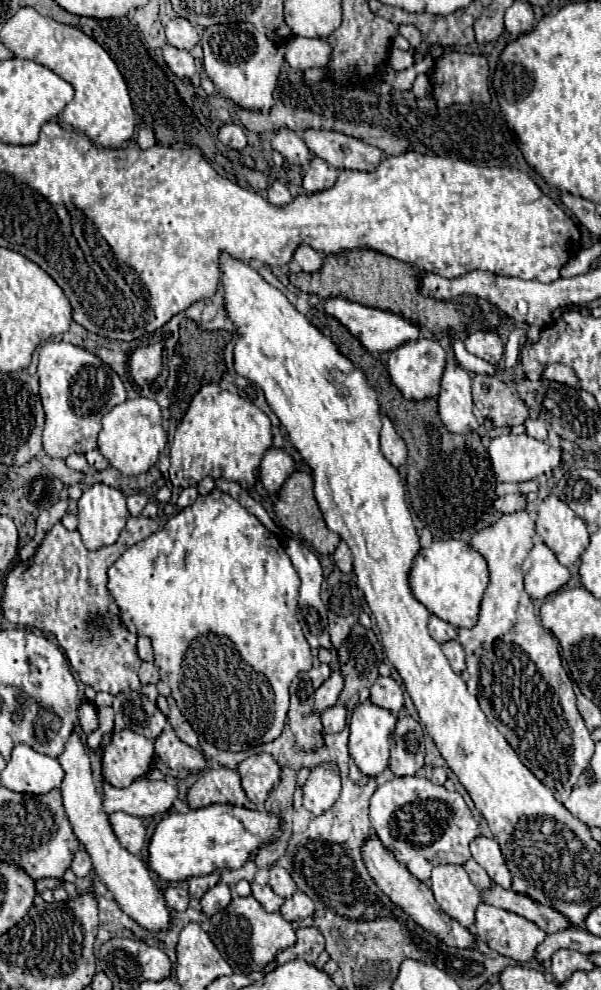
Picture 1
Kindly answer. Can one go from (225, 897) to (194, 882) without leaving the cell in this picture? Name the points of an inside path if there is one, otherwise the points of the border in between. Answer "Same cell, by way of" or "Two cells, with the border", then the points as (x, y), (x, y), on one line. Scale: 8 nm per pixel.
Two cells, with the border (197, 904), (201, 900), (201, 897), (203, 897), (203, 895), (213, 886), (214, 883)

